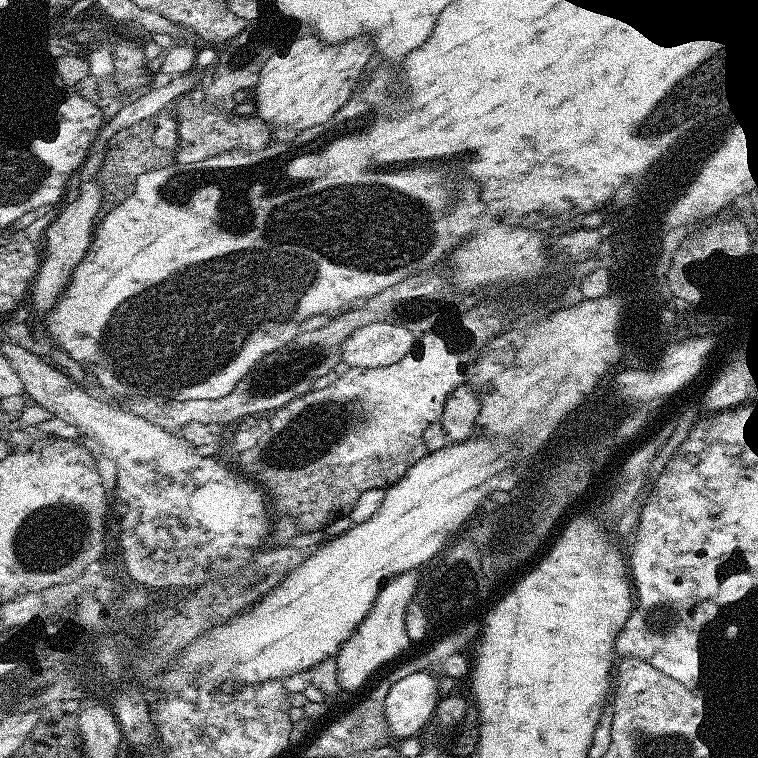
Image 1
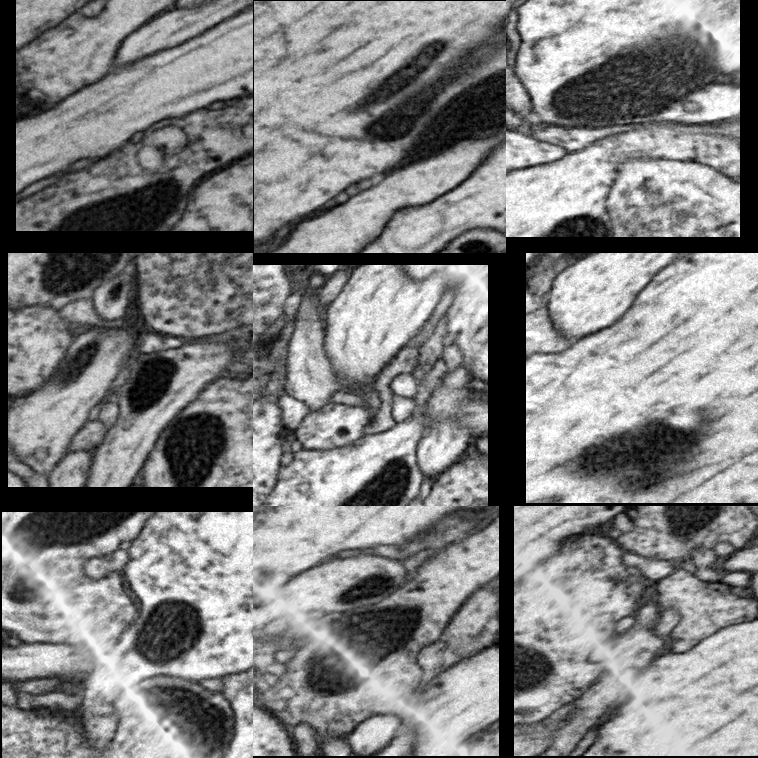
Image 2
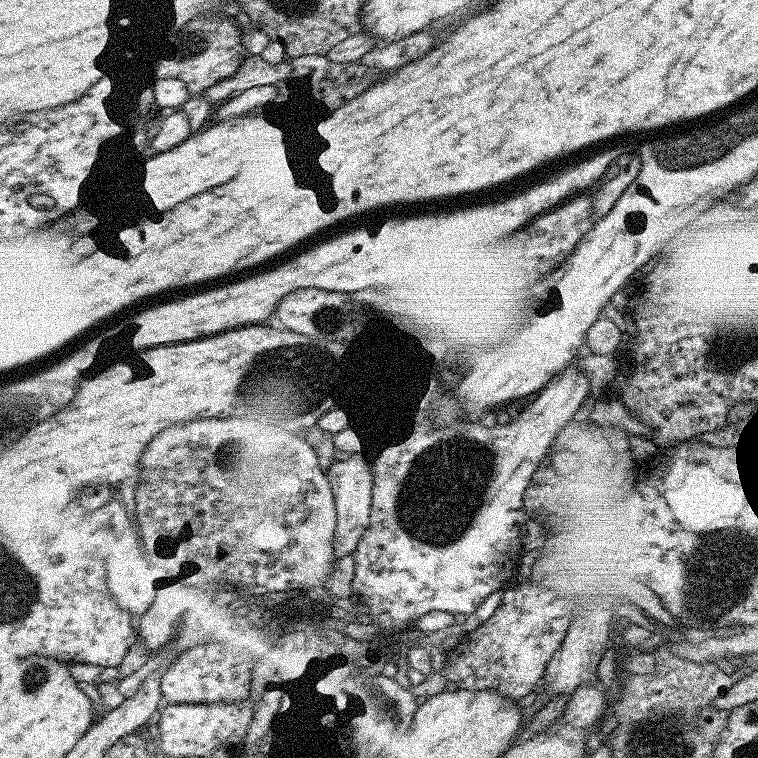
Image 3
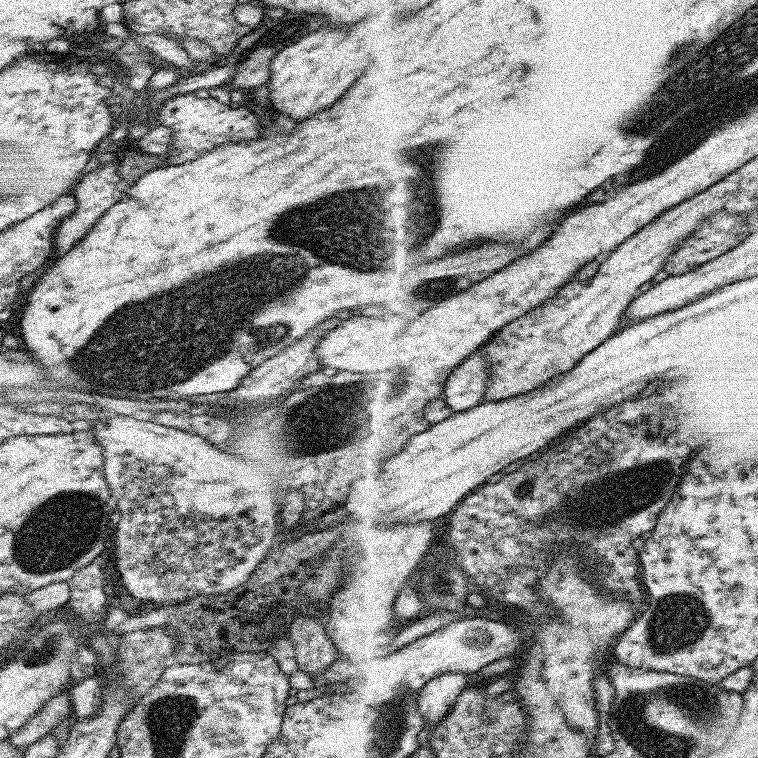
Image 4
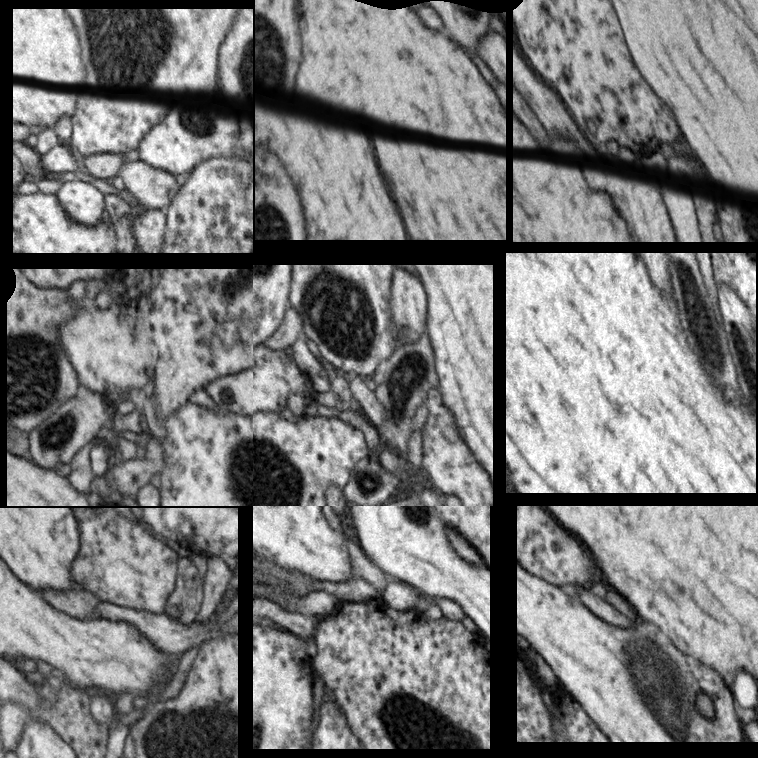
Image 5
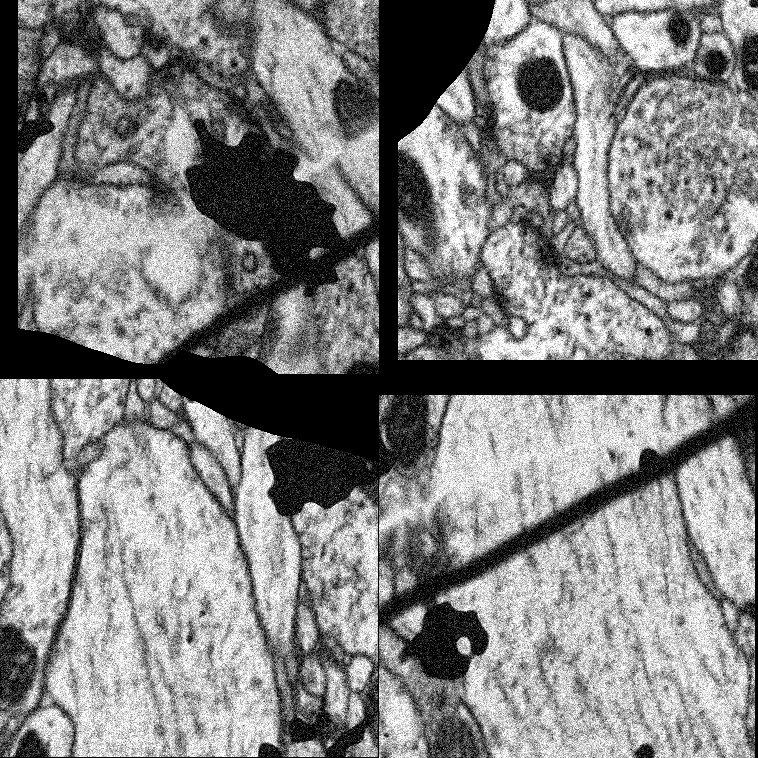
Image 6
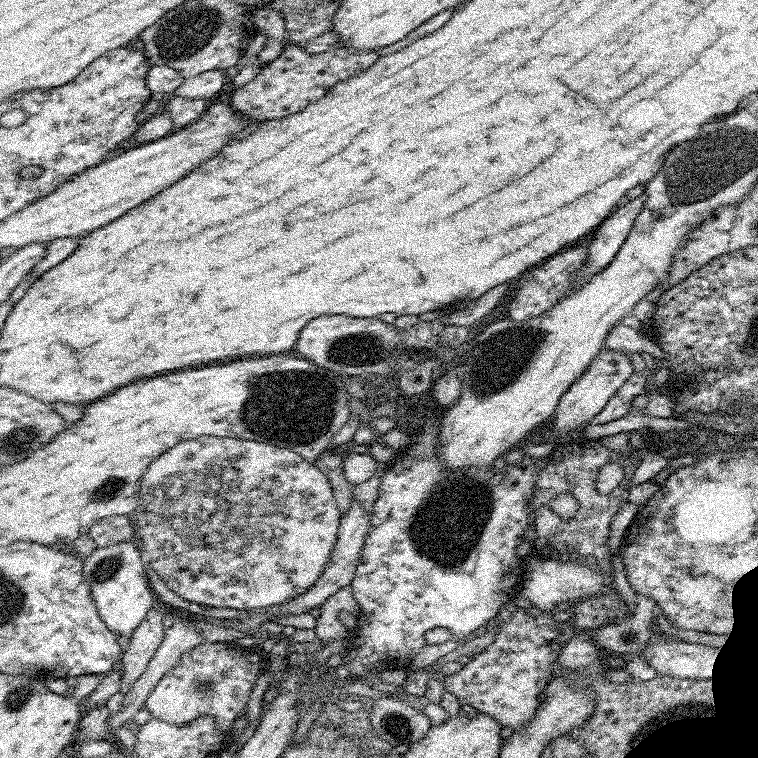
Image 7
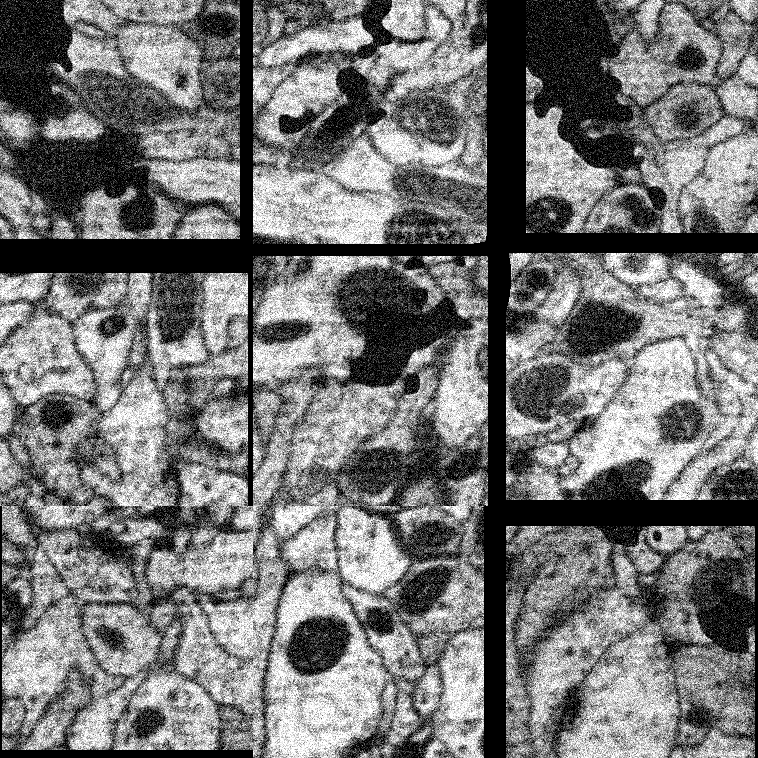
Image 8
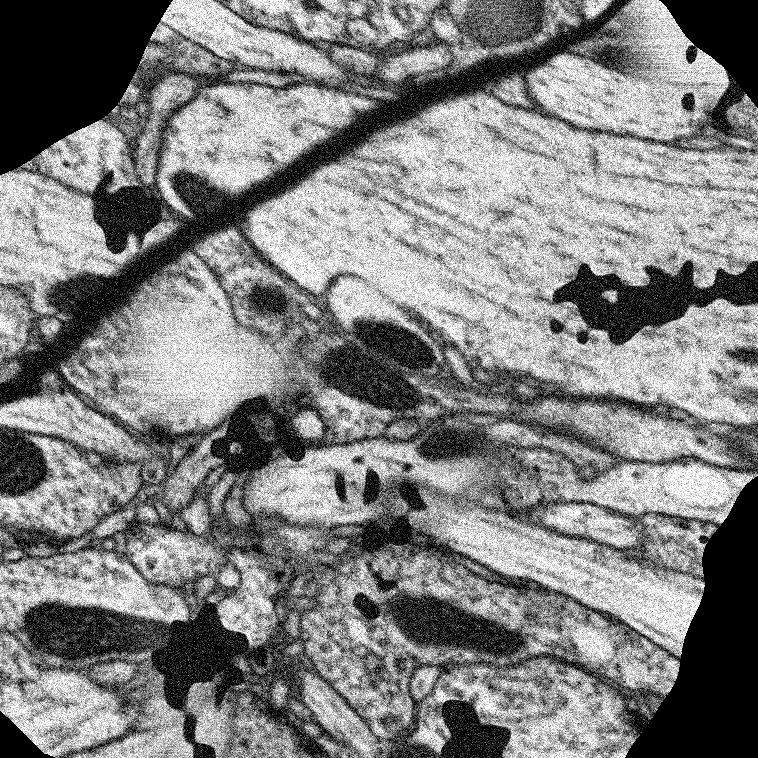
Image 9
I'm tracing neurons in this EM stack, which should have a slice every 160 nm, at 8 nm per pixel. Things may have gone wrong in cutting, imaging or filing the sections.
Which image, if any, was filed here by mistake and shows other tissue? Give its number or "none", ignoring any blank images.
8

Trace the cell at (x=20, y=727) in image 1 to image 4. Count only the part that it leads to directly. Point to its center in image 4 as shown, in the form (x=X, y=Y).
(x=59, y=709)

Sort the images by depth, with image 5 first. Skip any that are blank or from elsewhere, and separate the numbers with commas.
5, 3, 7, 6, 9, 2, 4, 1

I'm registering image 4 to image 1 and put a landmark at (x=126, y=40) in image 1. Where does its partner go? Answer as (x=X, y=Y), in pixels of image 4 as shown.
(x=123, y=45)

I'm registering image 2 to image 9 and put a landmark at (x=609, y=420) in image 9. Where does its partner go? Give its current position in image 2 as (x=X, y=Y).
(x=320, y=243)

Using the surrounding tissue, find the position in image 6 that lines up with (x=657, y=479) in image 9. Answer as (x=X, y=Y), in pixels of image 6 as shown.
(x=392, y=674)

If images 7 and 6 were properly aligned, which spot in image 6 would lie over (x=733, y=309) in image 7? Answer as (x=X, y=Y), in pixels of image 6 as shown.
(x=333, y=327)

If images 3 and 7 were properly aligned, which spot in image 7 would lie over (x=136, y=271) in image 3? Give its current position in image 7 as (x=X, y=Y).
(x=136, y=255)

